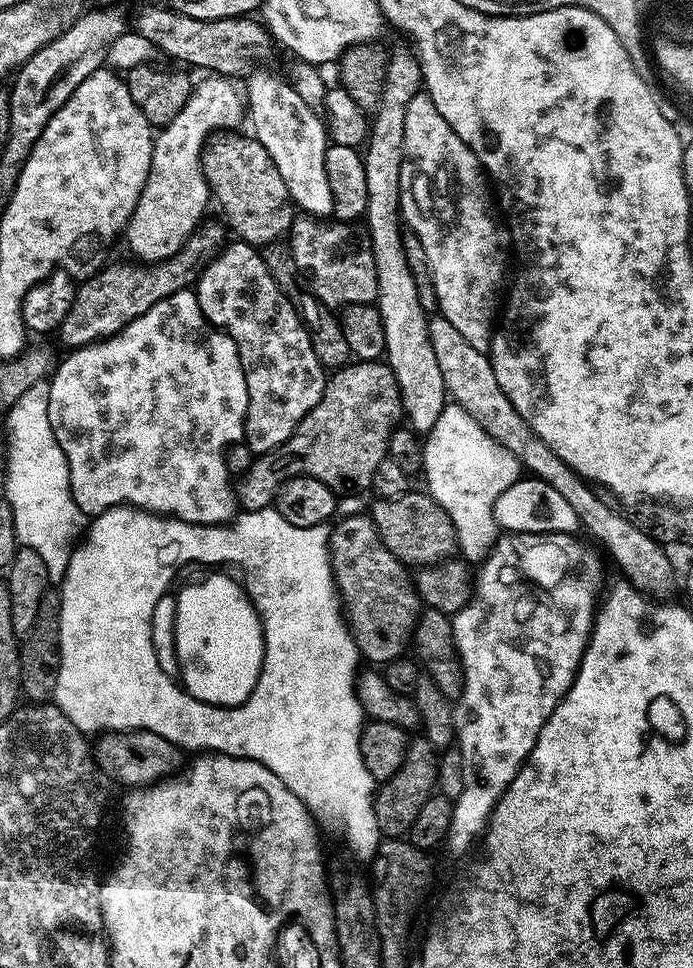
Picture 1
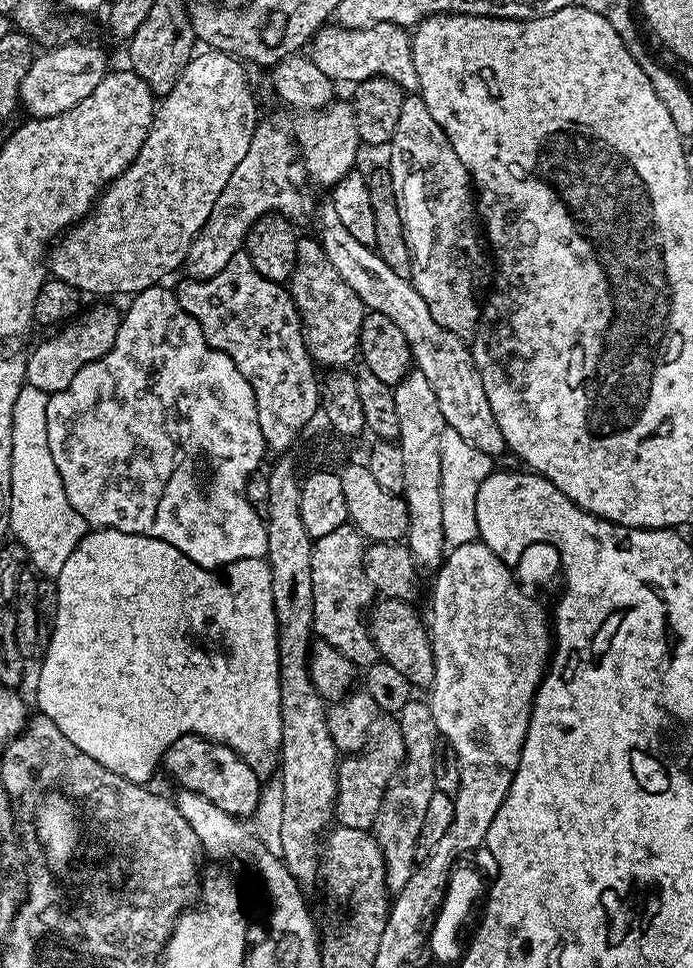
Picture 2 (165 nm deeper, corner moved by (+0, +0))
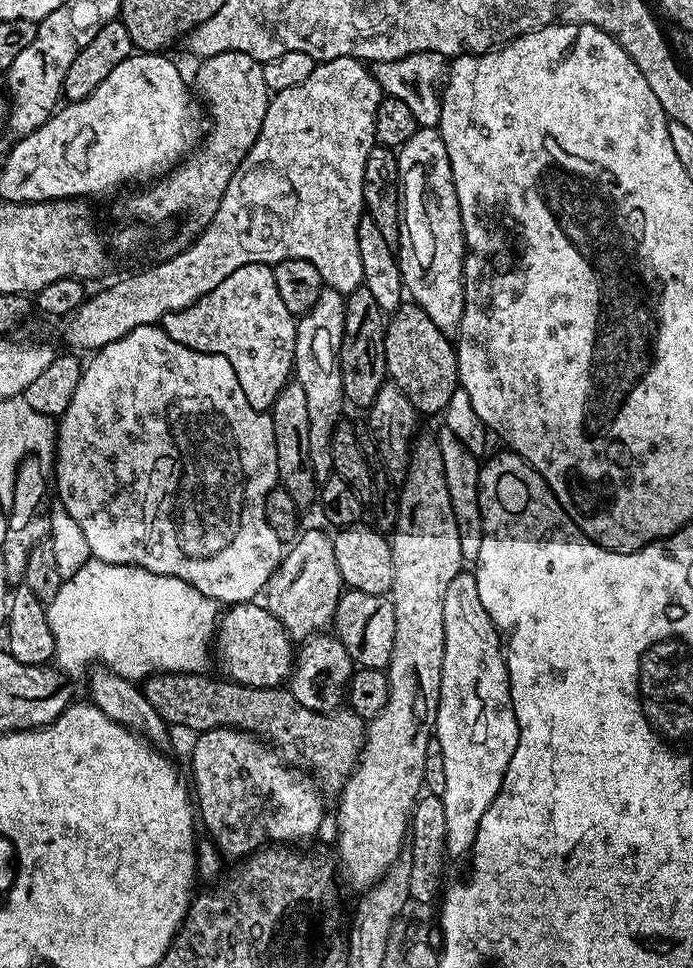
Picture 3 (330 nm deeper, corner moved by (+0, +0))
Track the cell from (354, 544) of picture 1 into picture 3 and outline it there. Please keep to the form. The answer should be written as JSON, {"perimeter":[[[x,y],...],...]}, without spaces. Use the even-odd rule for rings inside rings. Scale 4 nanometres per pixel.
{"perimeter":[[[312,528],[309,532],[301,531],[295,543],[283,553],[276,573],[268,579],[262,600],[268,612],[282,622],[293,641],[303,642],[310,636],[323,633],[327,629],[324,627],[335,621],[336,607],[343,591],[344,580],[334,562],[332,536]]]}

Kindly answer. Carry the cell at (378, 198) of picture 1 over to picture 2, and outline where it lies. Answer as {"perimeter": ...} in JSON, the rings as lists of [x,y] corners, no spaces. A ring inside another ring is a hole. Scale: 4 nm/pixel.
{"perimeter":[[[410,370],[402,382],[392,389],[394,406],[398,410],[398,430],[400,431],[399,446],[402,450],[402,462],[406,462],[406,482],[403,498],[408,507],[408,534],[406,543],[418,565],[429,570],[440,567],[445,555],[446,545],[442,534],[442,434],[446,427],[442,418],[442,409],[438,407],[438,397],[434,394],[434,386],[426,379],[426,374]]]}

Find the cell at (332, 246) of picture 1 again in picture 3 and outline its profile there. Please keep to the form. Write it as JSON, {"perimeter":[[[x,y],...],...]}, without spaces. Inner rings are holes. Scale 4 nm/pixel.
{"perimeter":[[[326,286],[318,294],[318,302],[296,322],[294,378],[306,393],[306,407],[310,413],[310,466],[320,482],[333,475],[332,435],[342,422],[340,411],[346,408],[340,369],[345,299],[345,293]]]}

